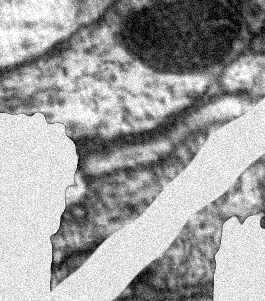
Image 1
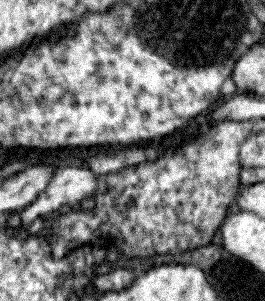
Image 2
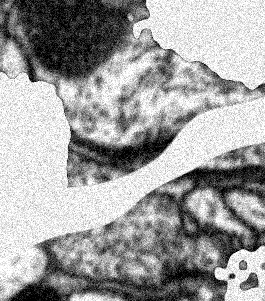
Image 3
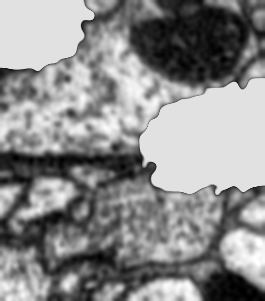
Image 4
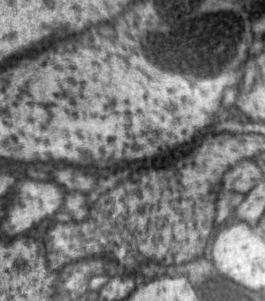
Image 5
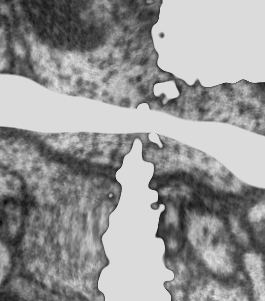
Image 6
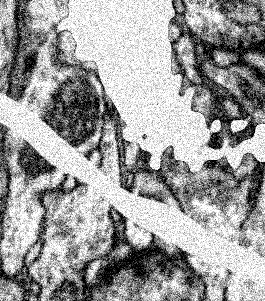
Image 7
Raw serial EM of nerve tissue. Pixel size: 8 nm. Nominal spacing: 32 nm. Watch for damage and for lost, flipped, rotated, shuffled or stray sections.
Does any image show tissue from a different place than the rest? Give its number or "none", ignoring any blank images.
7

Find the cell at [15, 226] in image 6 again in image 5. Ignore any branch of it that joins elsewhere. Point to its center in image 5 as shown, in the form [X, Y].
[228, 202]

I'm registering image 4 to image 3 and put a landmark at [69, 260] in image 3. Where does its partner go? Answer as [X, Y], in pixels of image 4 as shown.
[194, 244]

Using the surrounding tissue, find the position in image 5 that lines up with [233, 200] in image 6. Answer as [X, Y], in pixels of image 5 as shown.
[2, 163]

